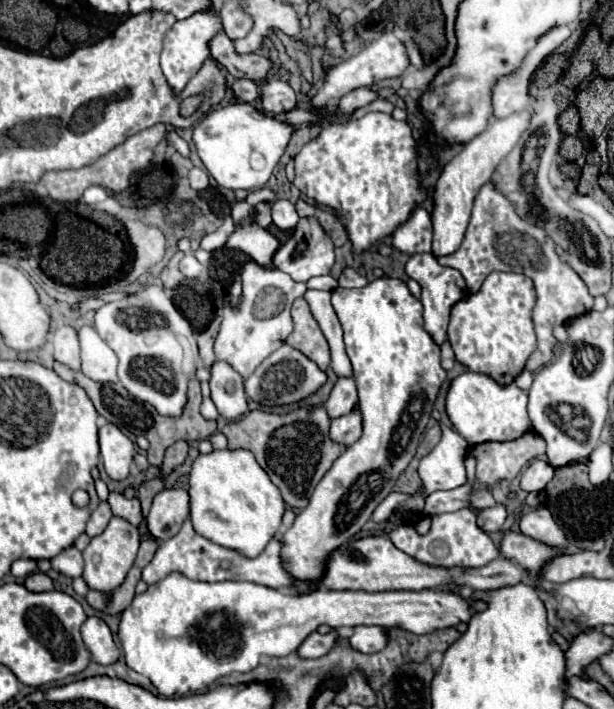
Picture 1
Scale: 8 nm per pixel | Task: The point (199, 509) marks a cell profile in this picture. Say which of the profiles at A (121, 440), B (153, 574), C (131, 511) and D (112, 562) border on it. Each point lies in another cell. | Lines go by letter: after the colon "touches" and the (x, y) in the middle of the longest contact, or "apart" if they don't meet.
A: apart
B: touches (228, 547)
C: apart
D: apart

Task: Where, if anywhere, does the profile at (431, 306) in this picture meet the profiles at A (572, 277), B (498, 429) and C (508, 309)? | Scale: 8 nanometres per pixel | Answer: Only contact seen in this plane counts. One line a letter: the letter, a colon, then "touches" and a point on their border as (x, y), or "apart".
A: touches (454, 270)
B: apart
C: touches (450, 314)

